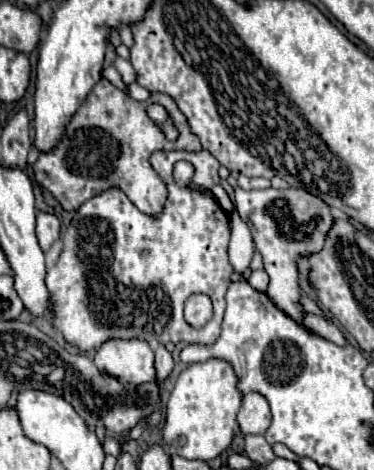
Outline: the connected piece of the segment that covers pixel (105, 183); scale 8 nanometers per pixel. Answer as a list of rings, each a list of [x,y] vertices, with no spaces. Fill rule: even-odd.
[[[100,79],[94,89],[88,93],[86,103],[78,107],[70,123],[64,129],[62,139],[52,151],[40,153],[34,163],[36,181],[48,189],[54,199],[66,209],[76,211],[86,199],[94,197],[106,187],[122,189],[128,199],[146,215],[158,217],[168,199],[166,183],[150,165],[150,155],[154,151],[200,151],[200,141],[190,133],[186,117],[178,111],[176,103],[164,93],[152,93],[148,101],[140,103],[128,97],[124,91],[118,91],[108,79]],[[146,105],[162,105],[174,127],[180,131],[178,141],[170,143],[162,129],[148,117]],[[82,199],[82,201],[80,201]]]

